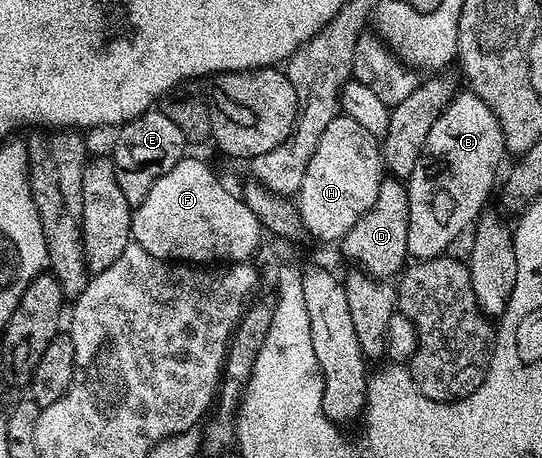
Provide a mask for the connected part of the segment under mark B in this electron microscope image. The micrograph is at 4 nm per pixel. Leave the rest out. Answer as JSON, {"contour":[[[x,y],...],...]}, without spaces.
{"contour":[[[460,90],[453,102],[441,113],[441,117],[433,121],[433,129],[429,129],[429,137],[425,137],[425,145],[419,154],[417,165],[405,183],[409,203],[407,254],[412,260],[435,259],[444,254],[448,250],[447,246],[483,214],[503,155],[505,156],[503,134],[493,109],[486,107],[474,91]]]}

